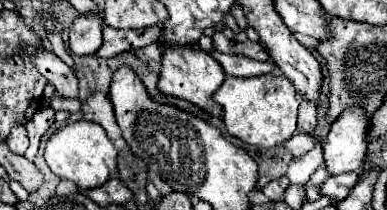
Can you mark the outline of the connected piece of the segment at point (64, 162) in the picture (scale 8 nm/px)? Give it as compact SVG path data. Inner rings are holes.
M78 120L56 130L44 148L44 158L48 168L58 176L74 182L78 188L102 186L110 174L116 170L116 148L106 136L104 128L90 120Z

